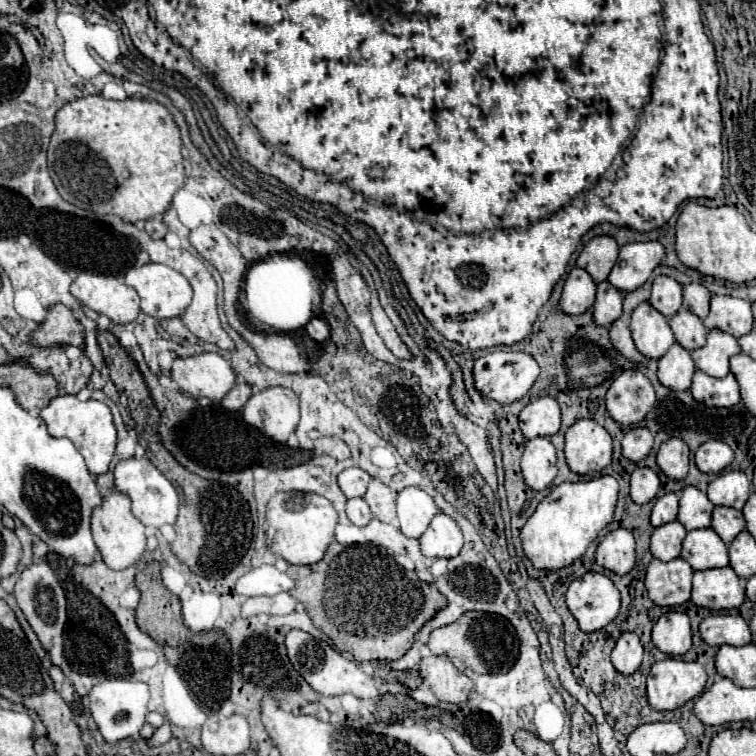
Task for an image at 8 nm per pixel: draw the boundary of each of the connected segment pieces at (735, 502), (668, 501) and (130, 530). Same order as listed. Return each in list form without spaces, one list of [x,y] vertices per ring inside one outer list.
[[[725,471],[707,487],[707,497],[713,505],[743,509],[751,493],[751,483],[743,471]]]
[[[665,493],[657,499],[653,511],[651,511],[651,525],[659,527],[665,523],[671,523],[677,519],[677,505],[679,505],[679,495],[677,493]]]
[[[113,489],[109,495],[103,497],[101,507],[93,509],[91,529],[93,529],[95,545],[105,561],[105,565],[115,571],[131,567],[145,551],[145,525],[133,517],[129,495],[117,491],[117,489]]]

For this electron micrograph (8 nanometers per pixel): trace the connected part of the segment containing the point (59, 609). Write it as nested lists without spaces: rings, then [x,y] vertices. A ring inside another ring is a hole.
[[[47,561],[27,565],[21,571],[19,581],[15,583],[13,595],[17,599],[17,605],[25,613],[29,625],[33,627],[33,631],[39,637],[39,641],[43,643],[43,647],[49,649],[51,647],[51,639],[55,635],[63,633],[63,627],[65,627],[65,621],[67,621],[67,597],[65,597],[65,591],[61,589],[61,585],[59,585],[59,579],[57,579],[55,571],[49,567]]]

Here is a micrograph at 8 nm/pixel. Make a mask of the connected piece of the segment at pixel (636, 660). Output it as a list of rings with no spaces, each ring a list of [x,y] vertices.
[[[625,631],[619,637],[619,641],[615,643],[615,649],[611,653],[611,663],[615,665],[617,671],[629,675],[639,669],[641,657],[643,657],[643,643],[641,643],[639,635]]]

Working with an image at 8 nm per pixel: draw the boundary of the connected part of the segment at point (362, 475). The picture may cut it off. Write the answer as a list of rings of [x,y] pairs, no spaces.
[[[349,467],[339,475],[339,485],[347,497],[363,497],[371,479],[373,477],[367,471],[359,467]]]

